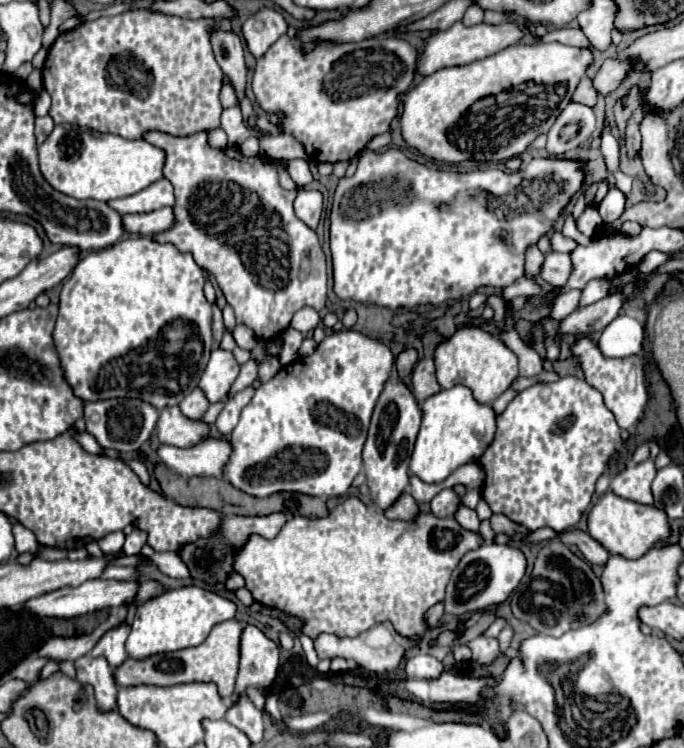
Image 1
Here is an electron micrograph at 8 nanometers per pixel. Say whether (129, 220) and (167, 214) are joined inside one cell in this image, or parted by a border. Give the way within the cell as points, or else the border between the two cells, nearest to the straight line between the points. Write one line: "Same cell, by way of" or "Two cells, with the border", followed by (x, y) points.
Same cell, by way of (148, 219)

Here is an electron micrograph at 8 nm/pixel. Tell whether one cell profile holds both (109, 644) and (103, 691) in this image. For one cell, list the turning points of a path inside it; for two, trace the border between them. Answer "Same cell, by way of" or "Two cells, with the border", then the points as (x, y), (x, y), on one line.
Two cells, with the border (90, 654), (92, 657), (95, 658), (99, 657), (106, 659), (106, 661), (110, 664), (110, 667), (112, 667), (112, 669), (114, 670)

